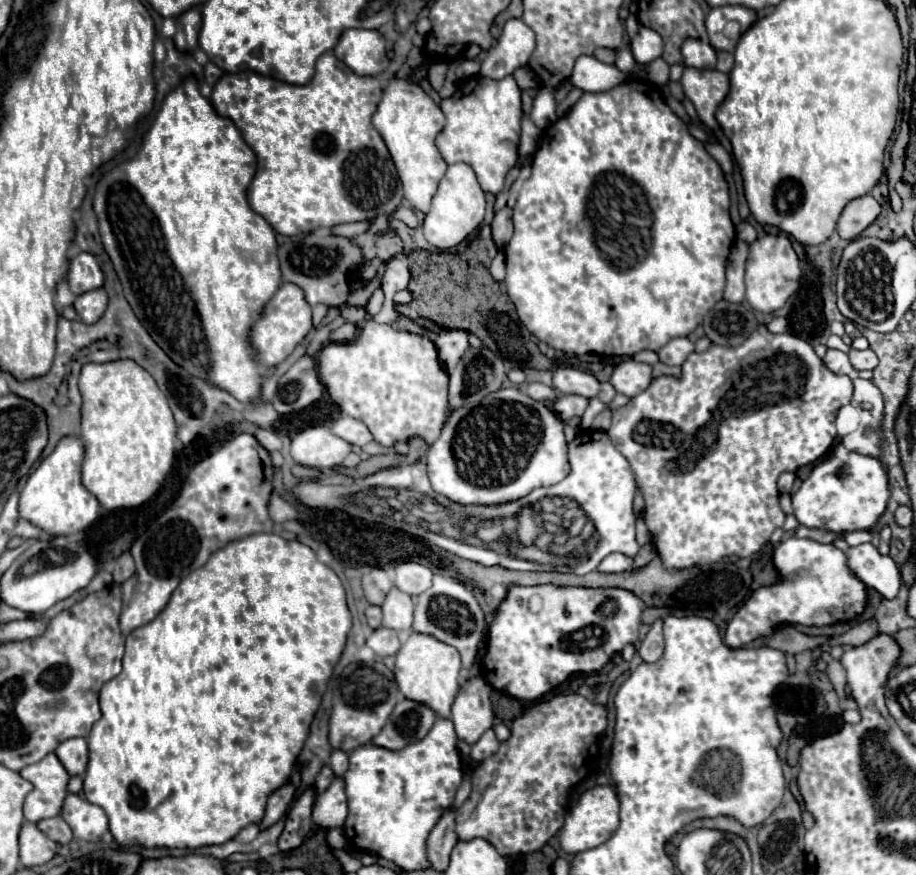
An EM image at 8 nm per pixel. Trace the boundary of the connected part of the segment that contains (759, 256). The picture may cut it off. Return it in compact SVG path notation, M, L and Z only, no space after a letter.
M766 234L752 242L748 248L750 252L746 260L746 302L752 310L770 314L782 308L788 298L798 290L802 278L800 260L786 234Z

